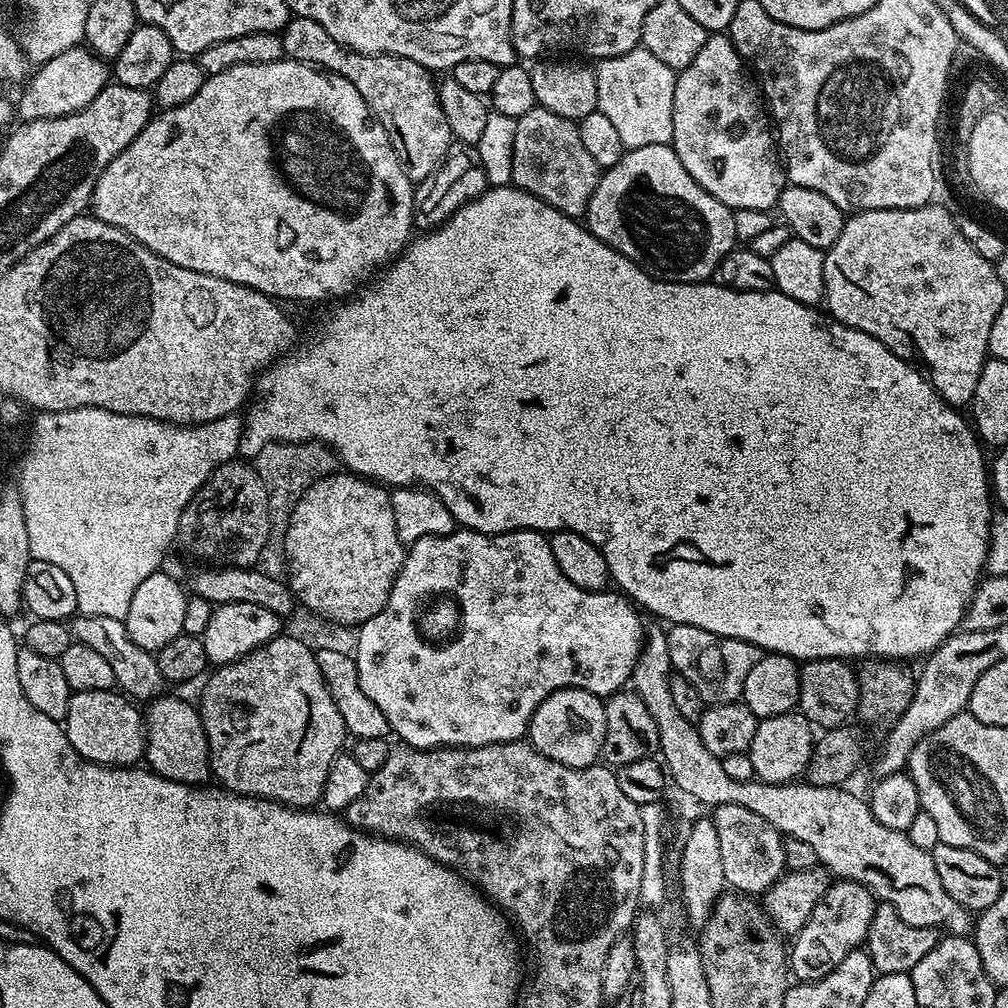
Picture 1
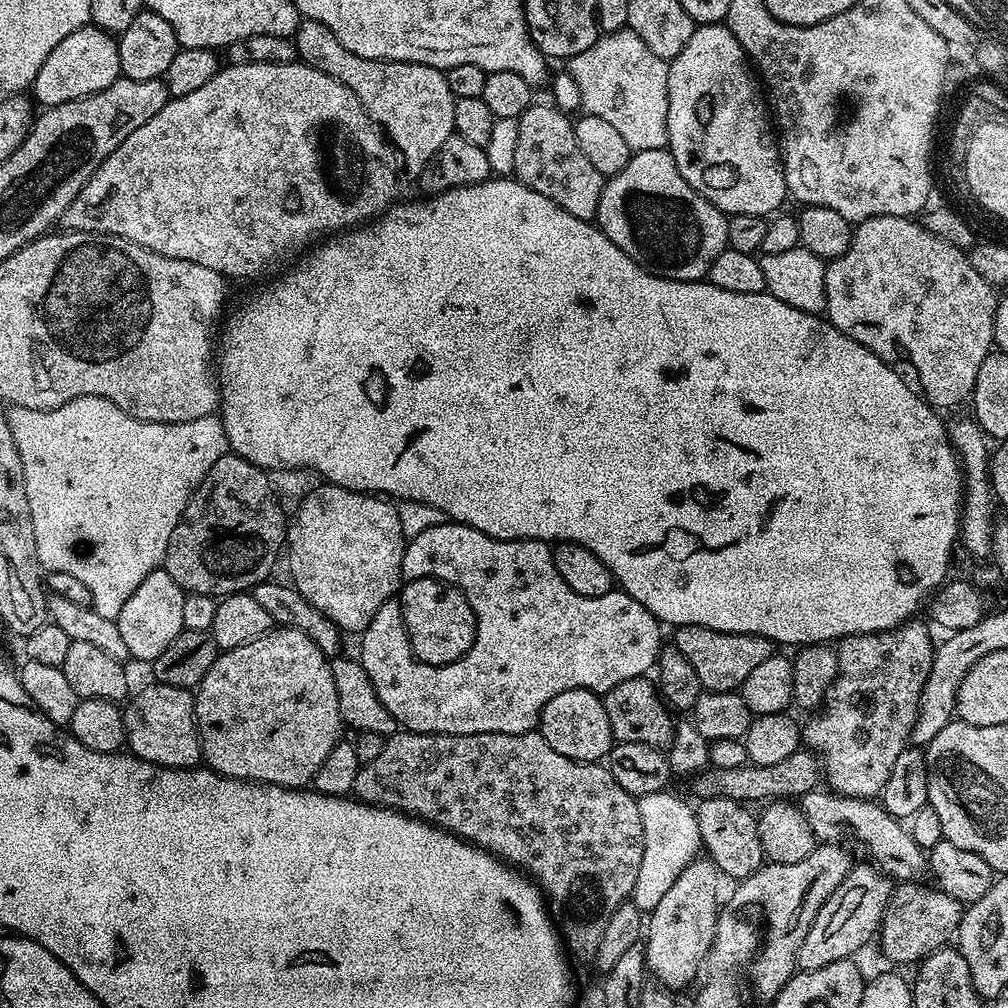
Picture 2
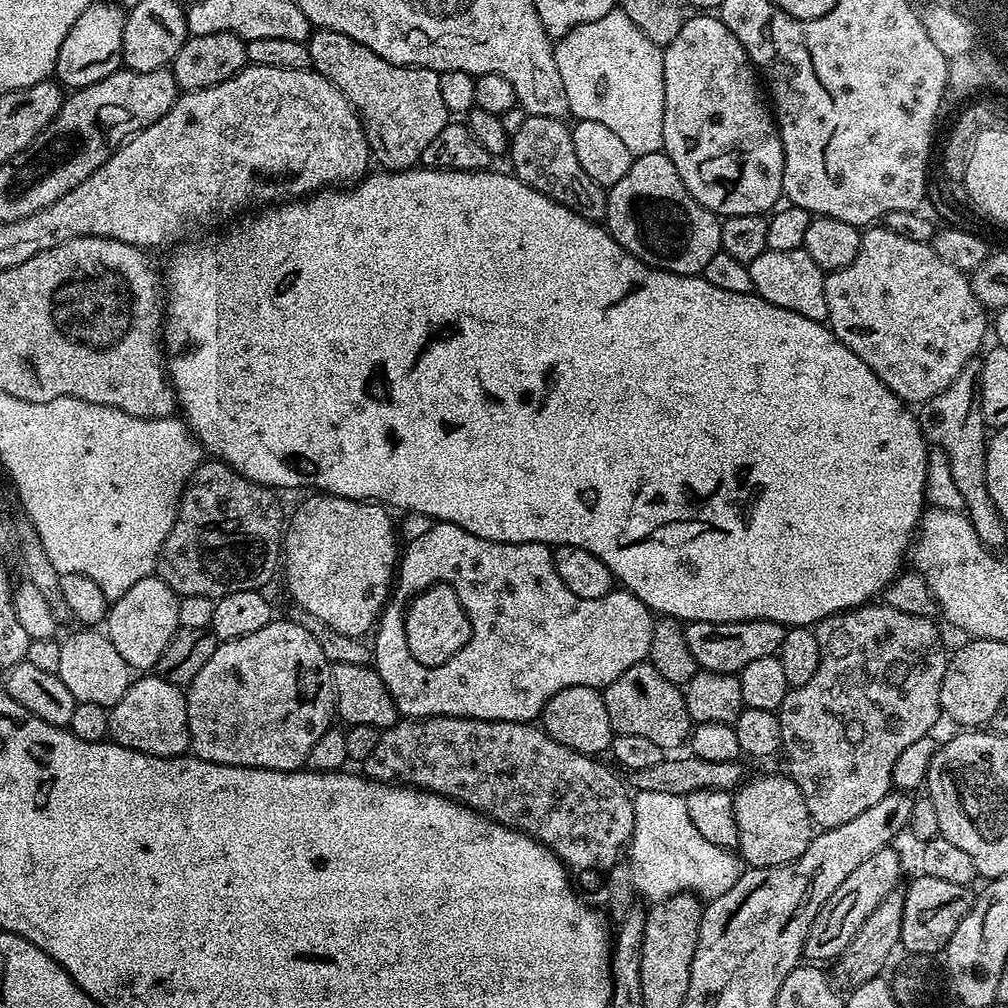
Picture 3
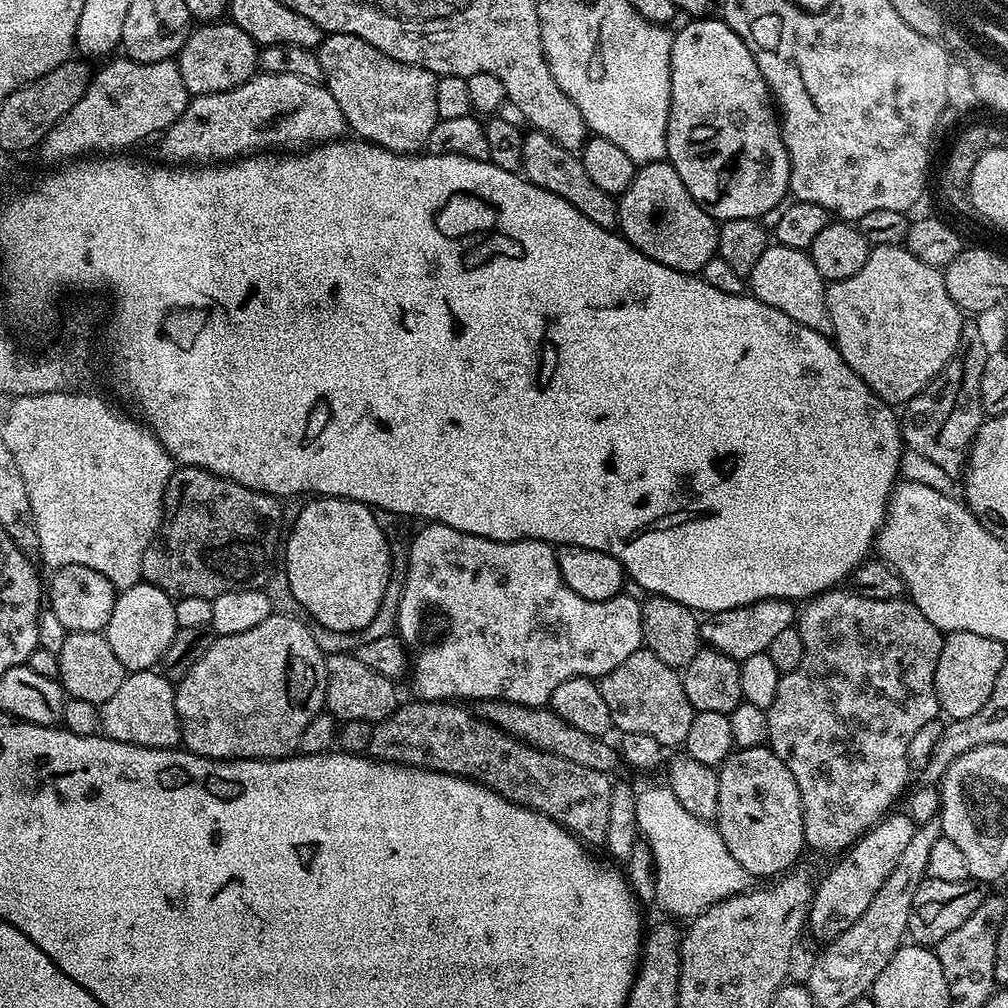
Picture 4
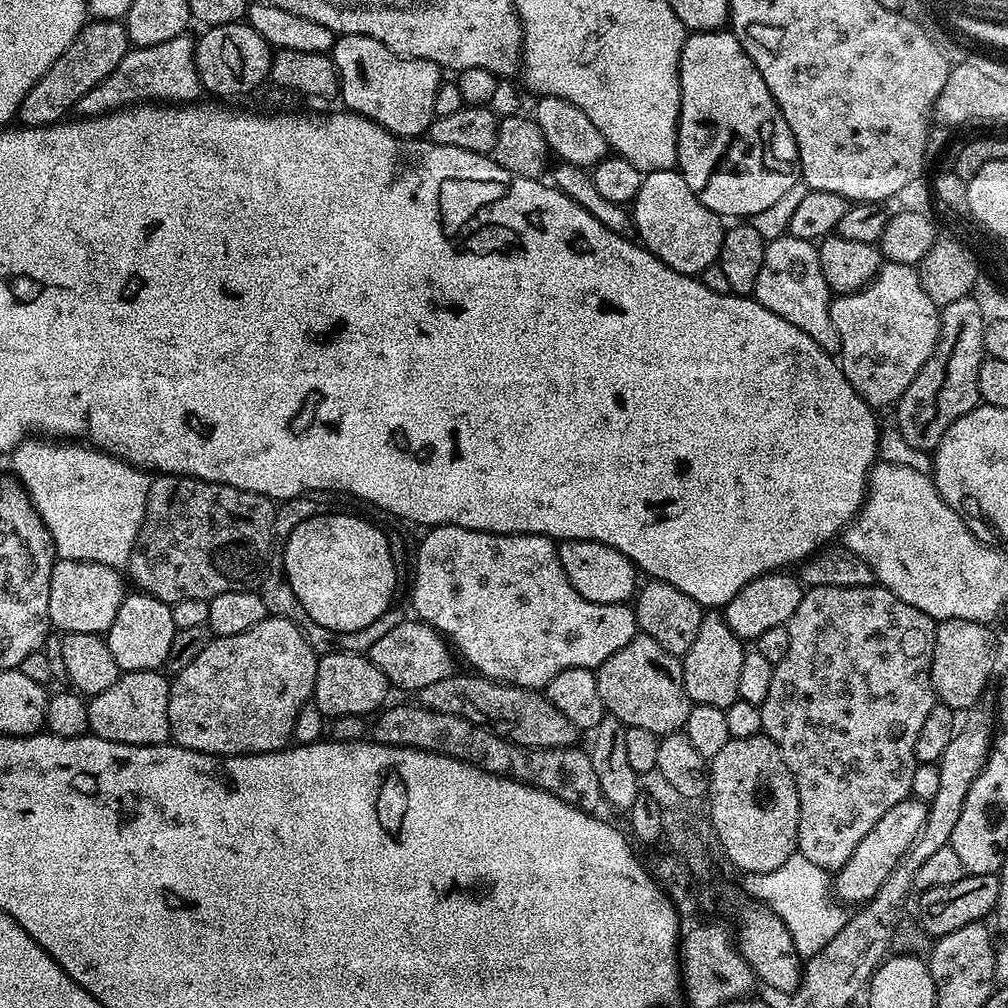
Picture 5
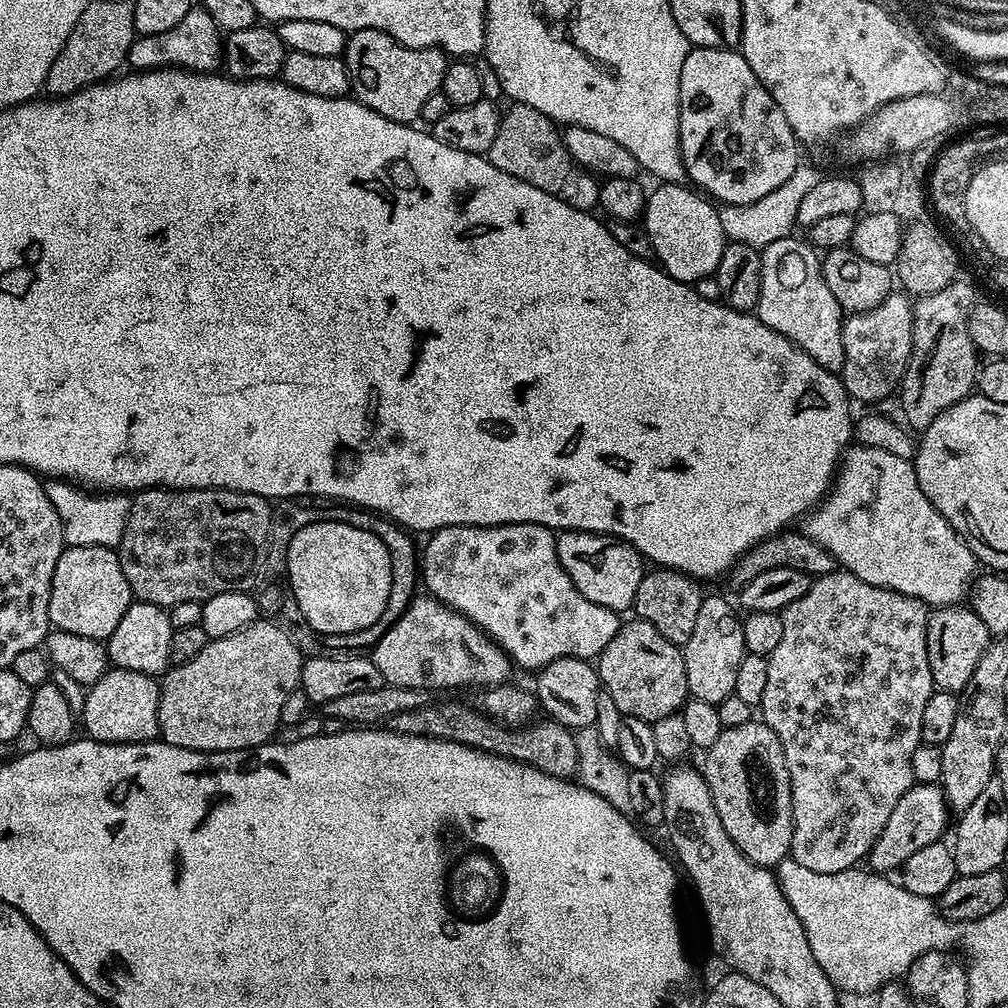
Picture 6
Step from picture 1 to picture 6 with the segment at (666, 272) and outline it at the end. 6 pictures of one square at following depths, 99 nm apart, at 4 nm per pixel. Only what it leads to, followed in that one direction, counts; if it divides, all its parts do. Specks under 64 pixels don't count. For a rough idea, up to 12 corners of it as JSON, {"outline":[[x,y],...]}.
{"outline":[[683,183],[647,193],[642,227],[683,284],[715,273],[717,205]]}

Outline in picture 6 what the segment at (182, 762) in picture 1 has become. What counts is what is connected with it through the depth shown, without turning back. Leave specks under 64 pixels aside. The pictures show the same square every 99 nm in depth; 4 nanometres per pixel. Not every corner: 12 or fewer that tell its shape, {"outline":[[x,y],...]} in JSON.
{"outline":[[109,667],[86,691],[82,728],[104,744],[160,735],[160,685]]}

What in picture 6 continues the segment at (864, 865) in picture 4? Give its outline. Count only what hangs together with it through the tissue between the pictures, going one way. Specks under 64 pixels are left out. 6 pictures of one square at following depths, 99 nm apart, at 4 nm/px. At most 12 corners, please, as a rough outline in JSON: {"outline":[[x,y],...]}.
{"outline":[[913,783],[866,857],[895,873],[948,828],[940,784]]}

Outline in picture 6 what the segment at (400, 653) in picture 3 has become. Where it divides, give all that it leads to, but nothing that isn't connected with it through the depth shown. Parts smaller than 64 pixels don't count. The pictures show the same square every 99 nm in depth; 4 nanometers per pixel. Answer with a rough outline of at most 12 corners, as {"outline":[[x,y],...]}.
{"outline":[[537,524],[440,528],[423,587],[517,669],[591,661],[622,620]]}

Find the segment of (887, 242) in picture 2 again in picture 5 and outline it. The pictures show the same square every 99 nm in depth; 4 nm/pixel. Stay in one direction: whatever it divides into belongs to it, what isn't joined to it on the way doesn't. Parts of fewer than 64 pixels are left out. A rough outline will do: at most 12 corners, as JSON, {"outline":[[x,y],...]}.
{"outline":[[911,264],[837,295],[838,363],[873,410],[926,366],[941,309]]}

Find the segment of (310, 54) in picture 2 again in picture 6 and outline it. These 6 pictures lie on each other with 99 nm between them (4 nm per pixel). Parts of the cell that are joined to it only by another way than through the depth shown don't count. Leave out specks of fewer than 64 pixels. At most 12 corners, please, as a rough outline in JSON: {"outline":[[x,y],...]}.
{"outline":[[373,28],[348,36],[351,95],[419,121],[450,60]]}

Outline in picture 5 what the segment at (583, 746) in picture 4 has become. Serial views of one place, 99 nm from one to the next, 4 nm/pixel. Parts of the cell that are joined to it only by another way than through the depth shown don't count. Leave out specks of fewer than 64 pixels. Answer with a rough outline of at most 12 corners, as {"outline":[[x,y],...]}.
{"outline":[[467,671],[414,694],[523,748],[571,748],[543,691]]}

